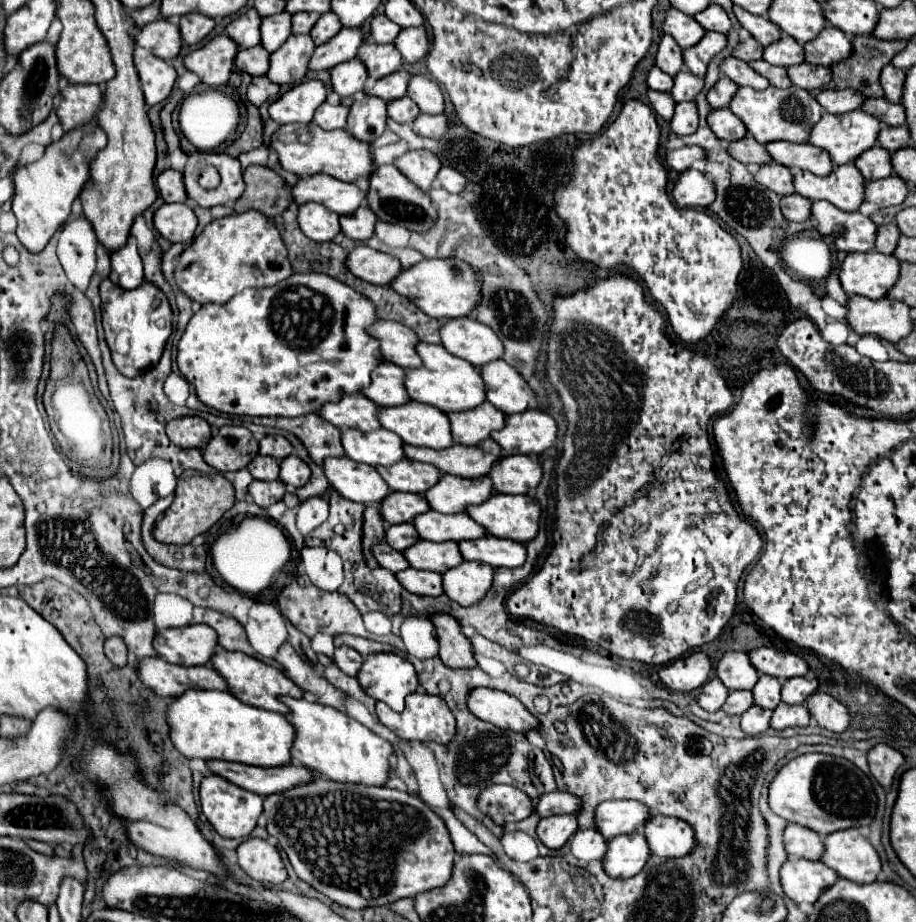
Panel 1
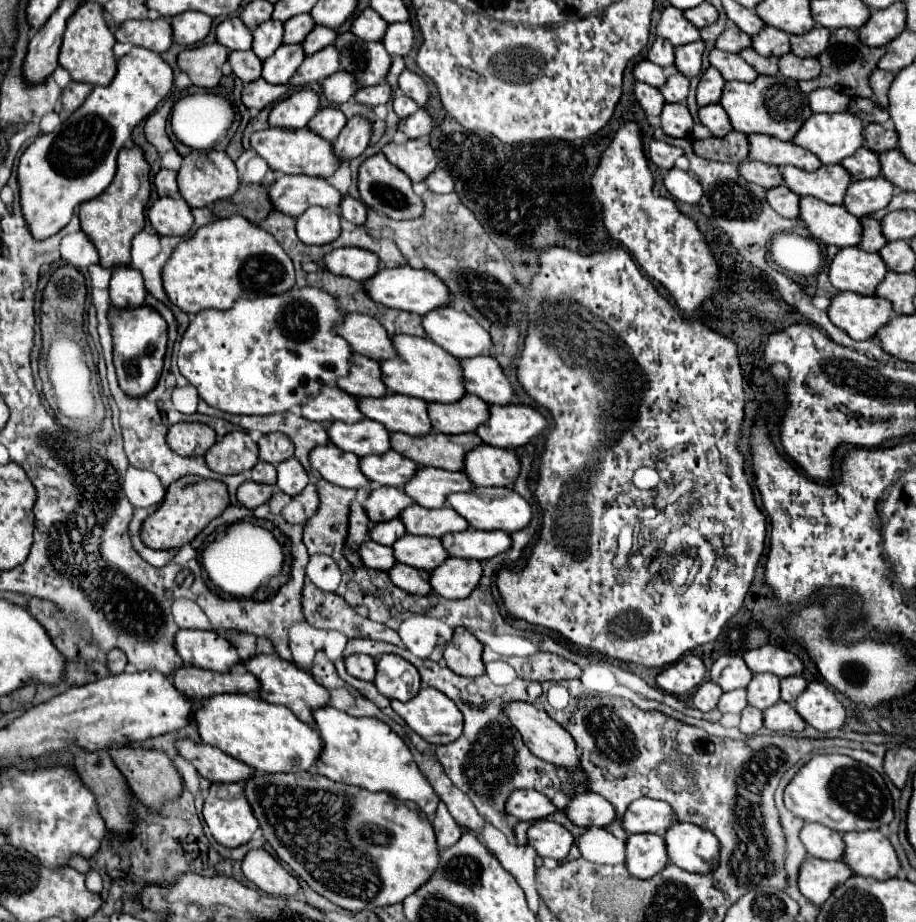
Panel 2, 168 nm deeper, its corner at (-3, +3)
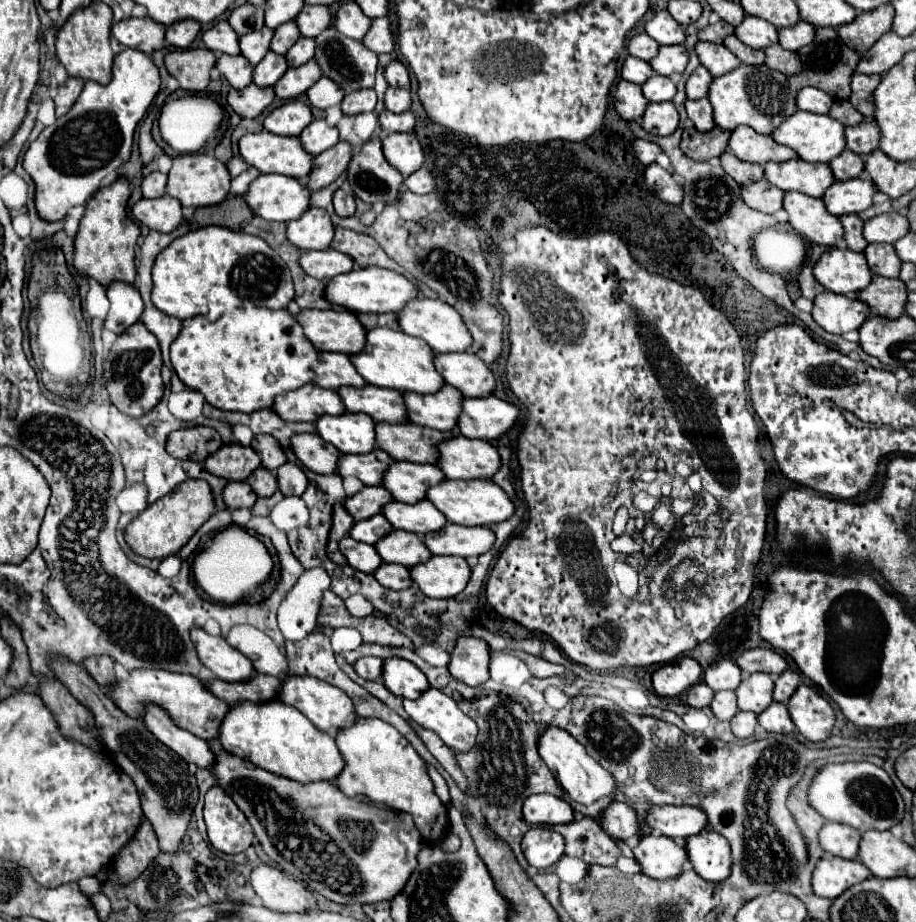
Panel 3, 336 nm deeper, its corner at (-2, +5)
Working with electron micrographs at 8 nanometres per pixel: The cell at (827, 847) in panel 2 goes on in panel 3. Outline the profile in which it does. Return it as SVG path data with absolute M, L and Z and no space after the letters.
M827 822L819 832L819 842L823 850L839 858L857 858L859 840L861 840L859 830L837 822Z

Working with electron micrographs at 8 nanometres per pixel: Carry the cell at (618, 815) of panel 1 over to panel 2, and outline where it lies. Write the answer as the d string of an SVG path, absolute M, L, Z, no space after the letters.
M638 798L628 806L622 818L622 828L628 834L654 832L658 836L664 836L668 826L672 826L674 822L676 816L666 802L652 798Z

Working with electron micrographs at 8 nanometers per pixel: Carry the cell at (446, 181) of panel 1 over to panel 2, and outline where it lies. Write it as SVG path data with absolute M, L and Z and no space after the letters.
M436 168L430 174L430 178L426 180L426 184L428 184L430 190L434 190L438 194L450 194L450 192L454 192L454 178L446 170L442 170L442 168Z

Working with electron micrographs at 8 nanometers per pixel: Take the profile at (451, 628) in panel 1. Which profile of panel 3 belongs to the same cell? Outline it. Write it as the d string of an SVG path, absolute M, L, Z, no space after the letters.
M461 636L451 652L449 672L467 686L481 686L489 680L489 646L481 638Z

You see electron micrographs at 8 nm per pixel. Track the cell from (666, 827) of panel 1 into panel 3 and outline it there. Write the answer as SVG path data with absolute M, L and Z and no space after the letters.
M707 830L699 836L691 836L687 840L687 854L693 870L709 880L709 882L723 882L731 874L731 848L725 836Z

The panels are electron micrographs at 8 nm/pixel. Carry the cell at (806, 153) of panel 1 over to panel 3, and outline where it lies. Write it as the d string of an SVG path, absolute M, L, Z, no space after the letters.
M737 126L731 130L727 148L745 162L755 162L755 164L767 164L771 162L785 162L791 158L797 158L795 152L791 152L791 148L775 144L775 140L771 140L771 136L763 136L757 134L753 128L749 126Z

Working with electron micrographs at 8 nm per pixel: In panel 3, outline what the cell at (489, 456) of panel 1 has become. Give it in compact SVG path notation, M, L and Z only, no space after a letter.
M411 422L405 424L375 424L375 442L381 450L385 450L393 460L405 462L435 462L437 460L437 444L445 438L453 438L457 432L439 432L433 428L423 428Z

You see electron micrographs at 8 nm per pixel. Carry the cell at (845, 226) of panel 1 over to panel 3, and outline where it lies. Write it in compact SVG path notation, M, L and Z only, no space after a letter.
M787 192L783 196L783 210L789 214L793 230L809 244L833 246L843 238L839 218L831 216L819 198L811 198L801 192Z

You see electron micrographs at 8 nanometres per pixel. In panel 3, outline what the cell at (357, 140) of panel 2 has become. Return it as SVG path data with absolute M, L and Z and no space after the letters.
M337 142L327 152L321 152L319 156L315 156L313 170L309 172L309 180L305 182L305 186L311 192L317 192L317 190L329 186L331 182L335 182L347 170L351 154L353 154L353 150L347 142Z

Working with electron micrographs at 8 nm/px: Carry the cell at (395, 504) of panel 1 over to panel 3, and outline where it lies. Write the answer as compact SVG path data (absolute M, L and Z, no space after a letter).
M363 486L343 506L355 520L365 520L379 514L387 502L391 502L391 494L383 486Z

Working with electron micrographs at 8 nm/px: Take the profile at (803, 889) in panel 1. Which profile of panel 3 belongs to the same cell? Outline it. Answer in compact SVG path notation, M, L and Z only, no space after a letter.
M823 854L813 872L813 890L817 896L833 900L867 878L871 878L871 872L863 862Z

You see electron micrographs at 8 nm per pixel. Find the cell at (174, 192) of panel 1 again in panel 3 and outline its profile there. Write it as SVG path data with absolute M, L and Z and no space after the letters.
M151 172L141 182L143 198L159 198L159 196L163 196L165 194L165 184L167 184L167 174Z

